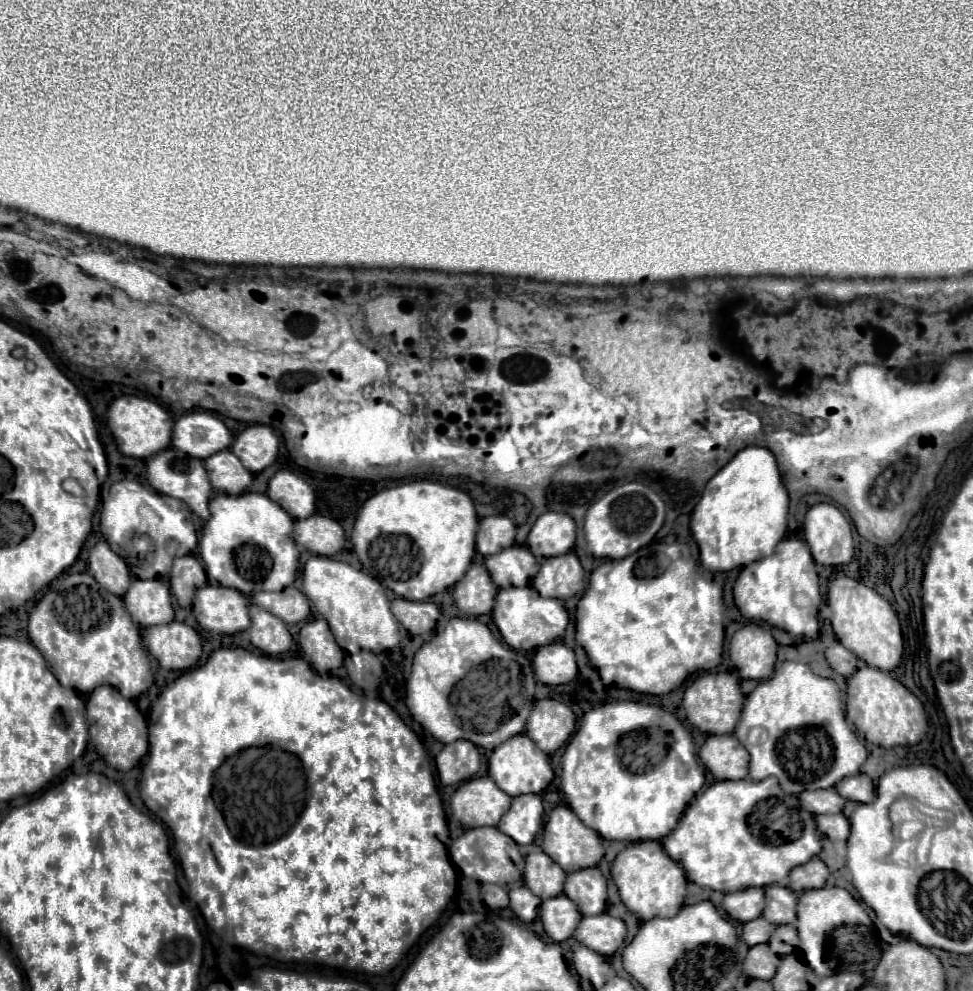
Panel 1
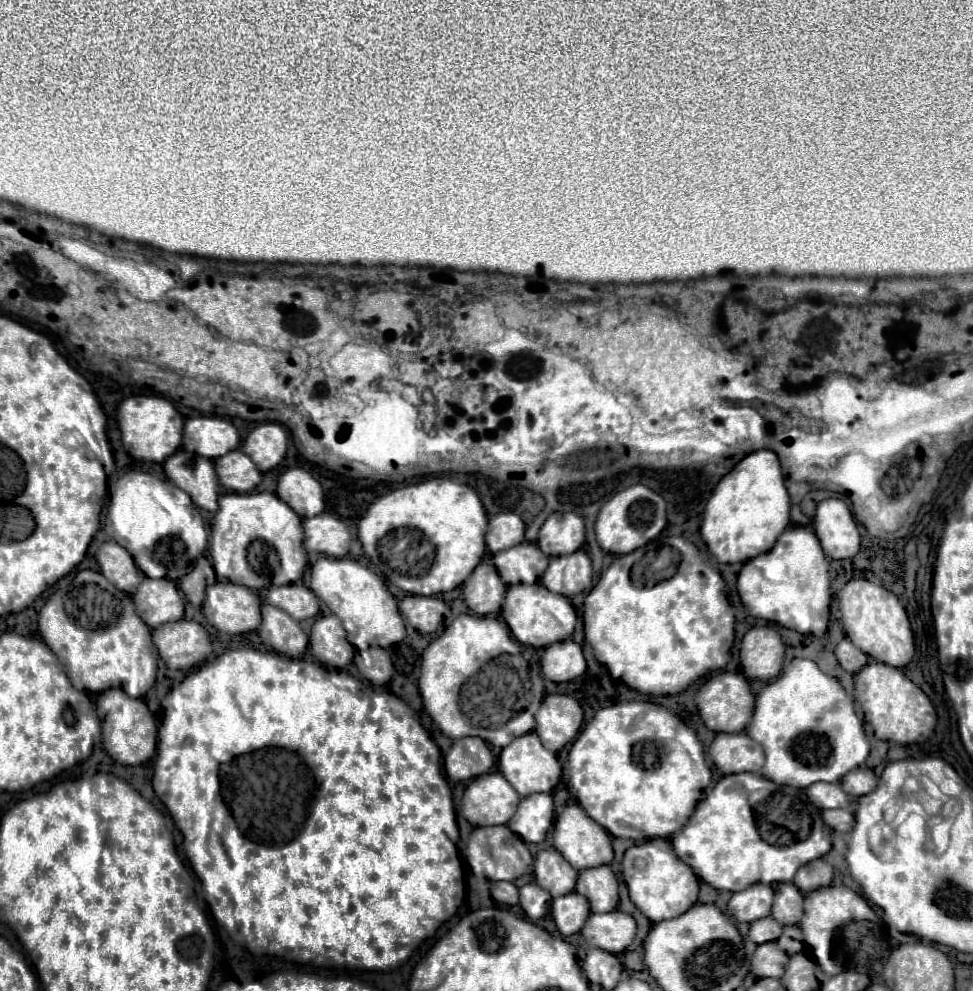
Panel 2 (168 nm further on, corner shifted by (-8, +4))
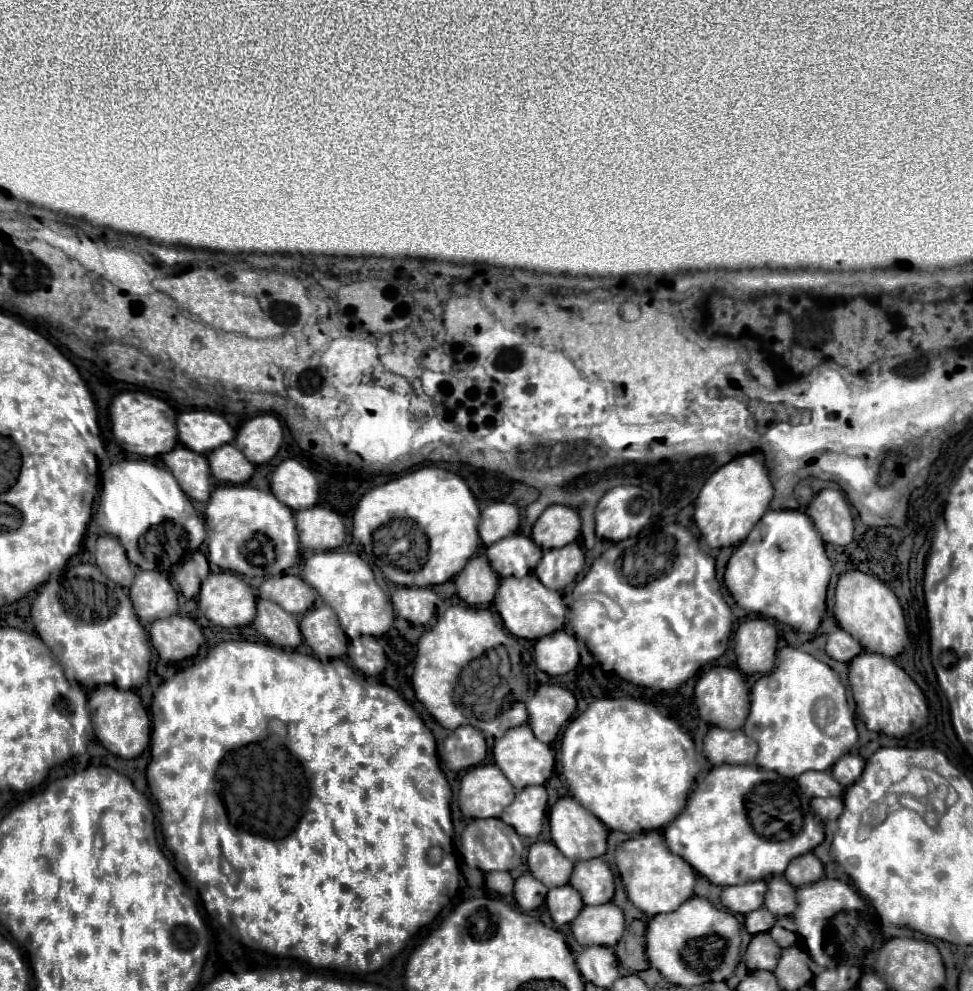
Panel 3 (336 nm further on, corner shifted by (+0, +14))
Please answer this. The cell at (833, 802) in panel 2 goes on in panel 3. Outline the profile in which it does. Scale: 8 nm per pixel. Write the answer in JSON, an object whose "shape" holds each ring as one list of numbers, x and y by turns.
{"shape":[[805,771,797,777,797,785,805,797,841,797,843,787,833,779,829,771]]}

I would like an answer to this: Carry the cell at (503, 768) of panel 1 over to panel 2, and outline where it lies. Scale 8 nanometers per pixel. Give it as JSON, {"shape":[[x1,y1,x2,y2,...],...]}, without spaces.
{"shape":[[527,733,517,739,513,739,499,755,499,769,503,777,515,787,515,791,521,797,527,797,531,793,549,793,561,777,562,768,557,759,558,751,549,751,543,747,537,733]]}

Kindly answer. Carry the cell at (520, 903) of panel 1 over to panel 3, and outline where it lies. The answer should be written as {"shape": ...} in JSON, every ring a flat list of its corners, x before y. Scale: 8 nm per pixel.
{"shape":[[525,873,519,879,515,879,515,893,513,895,523,911,533,911,539,905,543,905,547,891,549,889,541,881,537,881,531,873]]}

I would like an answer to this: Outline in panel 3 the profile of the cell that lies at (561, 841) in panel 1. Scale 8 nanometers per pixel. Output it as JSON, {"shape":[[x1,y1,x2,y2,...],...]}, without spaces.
{"shape":[[561,797,549,809,549,825,551,825,553,843,571,861,585,861,585,859,601,857,607,851,609,829,597,817,593,817,593,813,589,813,585,807,581,807,573,797]]}

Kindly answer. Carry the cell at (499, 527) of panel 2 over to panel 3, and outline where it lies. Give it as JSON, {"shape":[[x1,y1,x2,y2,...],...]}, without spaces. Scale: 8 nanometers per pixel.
{"shape":[[493,503,481,513,479,537,489,547,501,537,509,537,519,529,519,511,509,503]]}

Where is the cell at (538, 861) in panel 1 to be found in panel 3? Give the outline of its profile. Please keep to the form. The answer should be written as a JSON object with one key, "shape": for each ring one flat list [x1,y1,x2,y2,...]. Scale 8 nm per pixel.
{"shape":[[537,841,529,847,527,865,533,877,547,887,561,887,569,883,573,861,569,861,551,841]]}

